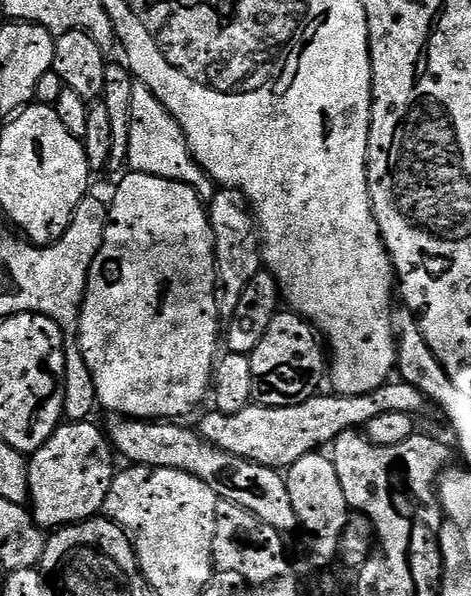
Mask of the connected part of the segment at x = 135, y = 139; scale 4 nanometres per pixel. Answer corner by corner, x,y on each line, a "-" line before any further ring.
143,90
140,97
132,101
132,125
128,133
126,163
130,171
159,175
165,179
187,183
204,201
209,201
216,190
214,180
194,159
176,117
148,90

